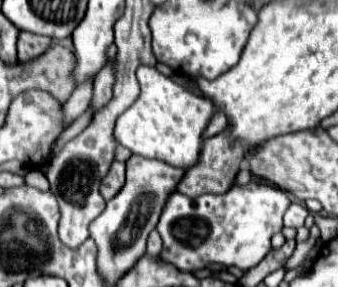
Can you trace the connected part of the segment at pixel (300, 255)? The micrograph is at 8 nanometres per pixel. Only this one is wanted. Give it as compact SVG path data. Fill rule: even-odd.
M312 225L312 227L310 227L310 237L308 237L306 241L300 241L300 243L296 245L296 249L294 249L292 257L288 259L286 271L288 271L288 269L294 269L294 267L298 267L298 265L300 265L300 263L306 259L306 255L308 255L308 249L312 249L312 247L314 247L314 243L318 241L318 237L320 237L320 229L318 229L318 225Z

